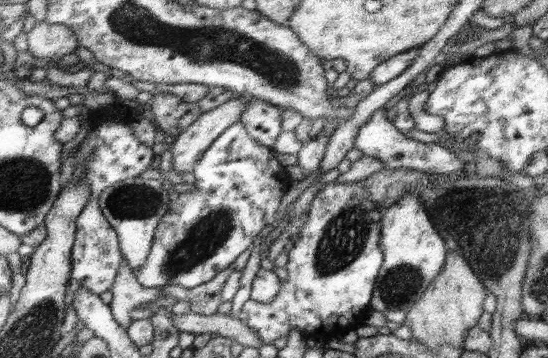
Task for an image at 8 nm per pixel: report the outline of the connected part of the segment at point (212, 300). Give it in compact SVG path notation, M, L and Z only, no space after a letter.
M234 264L221 271L216 278L201 286L188 289L187 287L169 285L161 288L161 297L174 297L177 301L188 301L191 310L198 315L216 315L220 307L221 293L230 274L235 270Z

